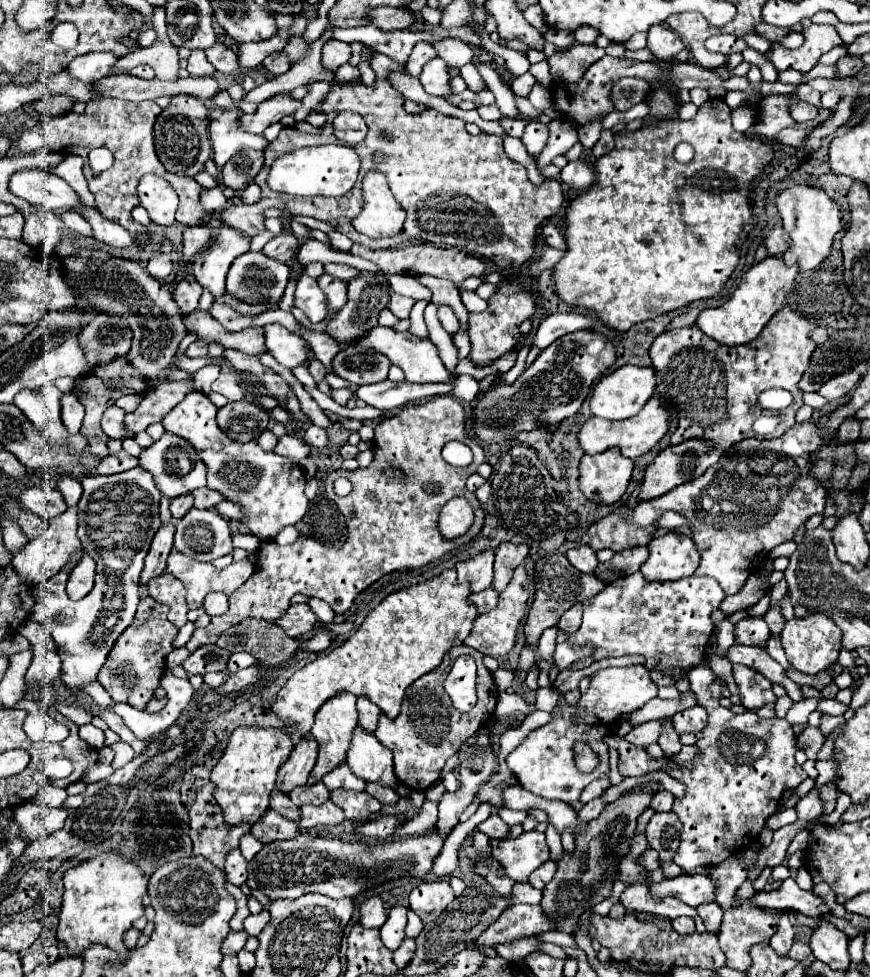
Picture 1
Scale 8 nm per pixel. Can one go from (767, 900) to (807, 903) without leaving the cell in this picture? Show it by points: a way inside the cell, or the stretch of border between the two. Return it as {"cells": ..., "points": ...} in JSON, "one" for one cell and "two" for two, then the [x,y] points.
{"cells":"one","points":[[787,900]]}

